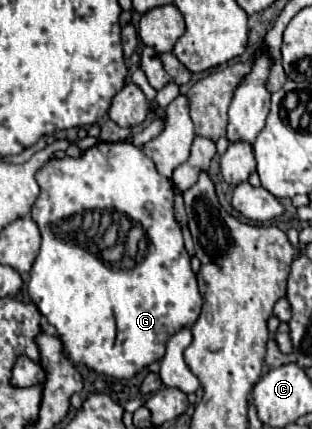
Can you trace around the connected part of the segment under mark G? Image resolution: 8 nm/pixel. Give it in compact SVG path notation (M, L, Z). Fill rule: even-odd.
M97 142L93 148L85 150L79 158L69 158L69 156L51 158L41 170L37 170L35 180L41 188L41 194L39 194L37 202L33 204L33 220L37 222L43 242L41 242L39 256L37 256L33 270L31 270L31 280L27 283L28 294L31 294L31 300L35 302L39 312L47 318L47 322L57 330L59 340L63 342L63 354L71 362L83 364L83 366L87 366L99 374L111 376L111 378L133 378L145 366L163 358L165 344L167 344L169 336L179 332L181 328L191 328L197 322L199 312L201 312L201 304L203 304L203 298L197 290L195 272L191 270L191 264L189 264L189 254L183 246L181 228L173 216L173 196L175 196L173 184L171 184L171 180L161 178L161 174L157 174L157 168L153 166L153 162L145 156L145 152L141 148L137 148L133 144L115 144L115 142ZM113 230L117 236L115 240L111 240Z

